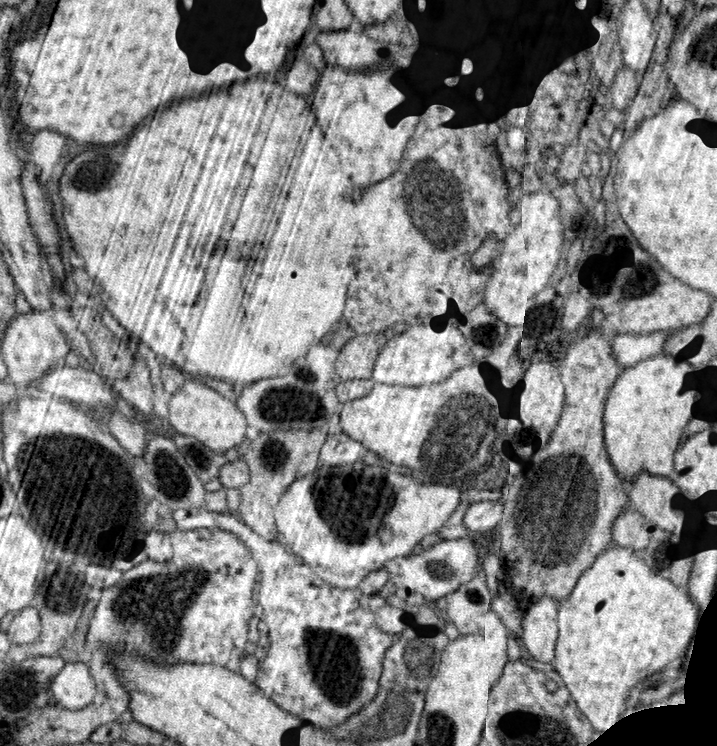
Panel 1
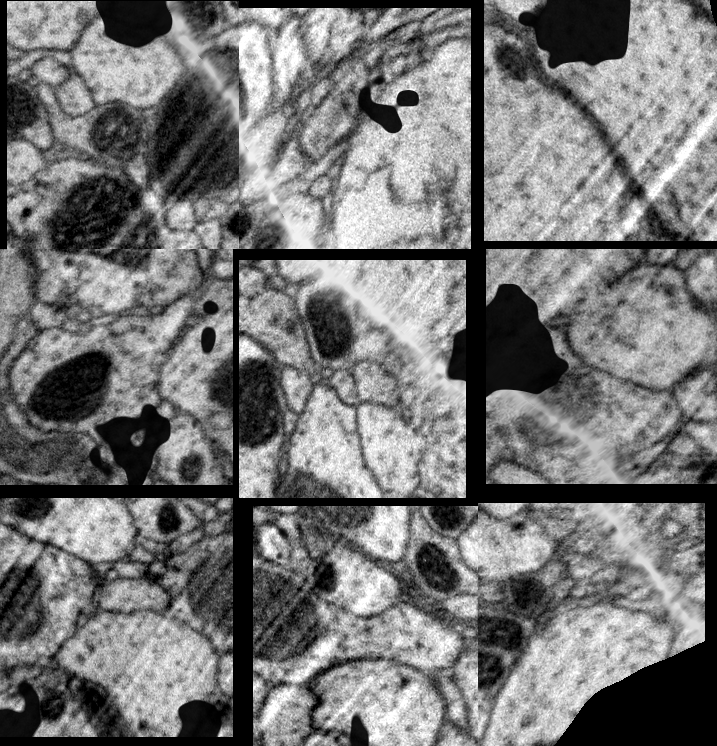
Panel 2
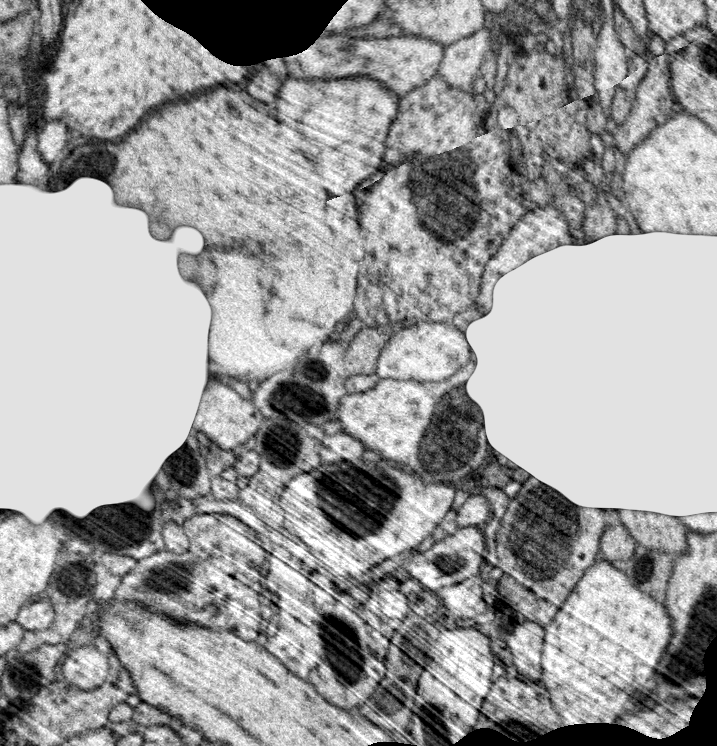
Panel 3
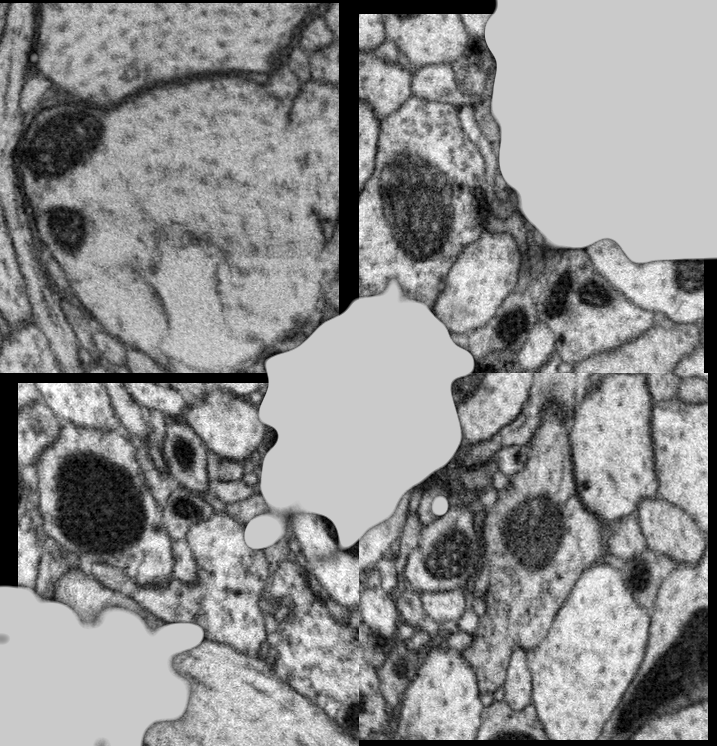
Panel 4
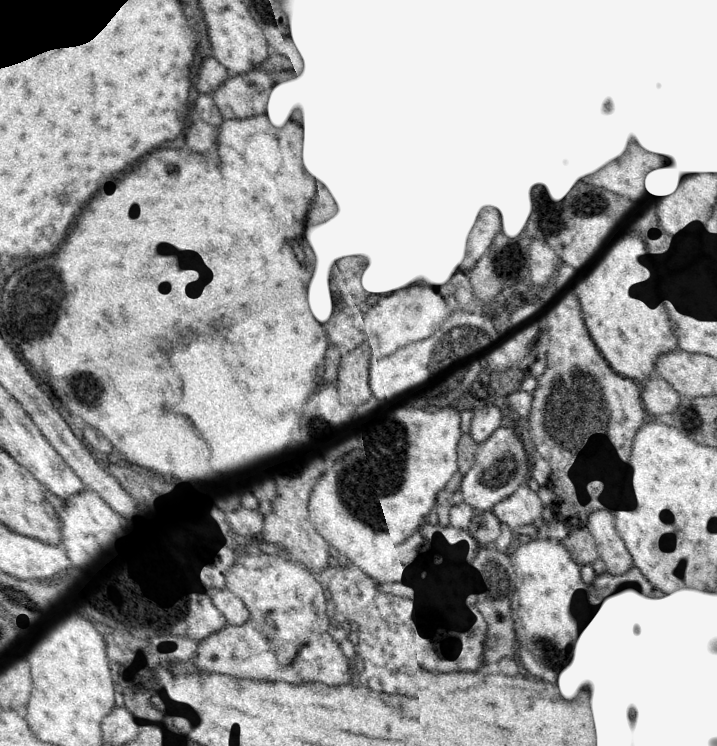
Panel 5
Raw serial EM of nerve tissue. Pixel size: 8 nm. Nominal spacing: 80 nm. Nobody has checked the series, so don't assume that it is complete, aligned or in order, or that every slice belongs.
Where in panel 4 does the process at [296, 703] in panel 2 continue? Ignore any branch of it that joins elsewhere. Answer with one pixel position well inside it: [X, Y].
[668, 530]

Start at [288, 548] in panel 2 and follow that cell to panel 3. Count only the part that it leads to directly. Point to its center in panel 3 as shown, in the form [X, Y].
[476, 511]

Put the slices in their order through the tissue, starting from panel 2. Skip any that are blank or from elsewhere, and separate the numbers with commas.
2, 1, 3, 5, 4

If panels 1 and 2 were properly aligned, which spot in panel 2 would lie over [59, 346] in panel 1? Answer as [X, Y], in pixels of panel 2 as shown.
[321, 70]

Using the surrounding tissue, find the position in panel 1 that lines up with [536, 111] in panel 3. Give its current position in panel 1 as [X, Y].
[546, 98]

